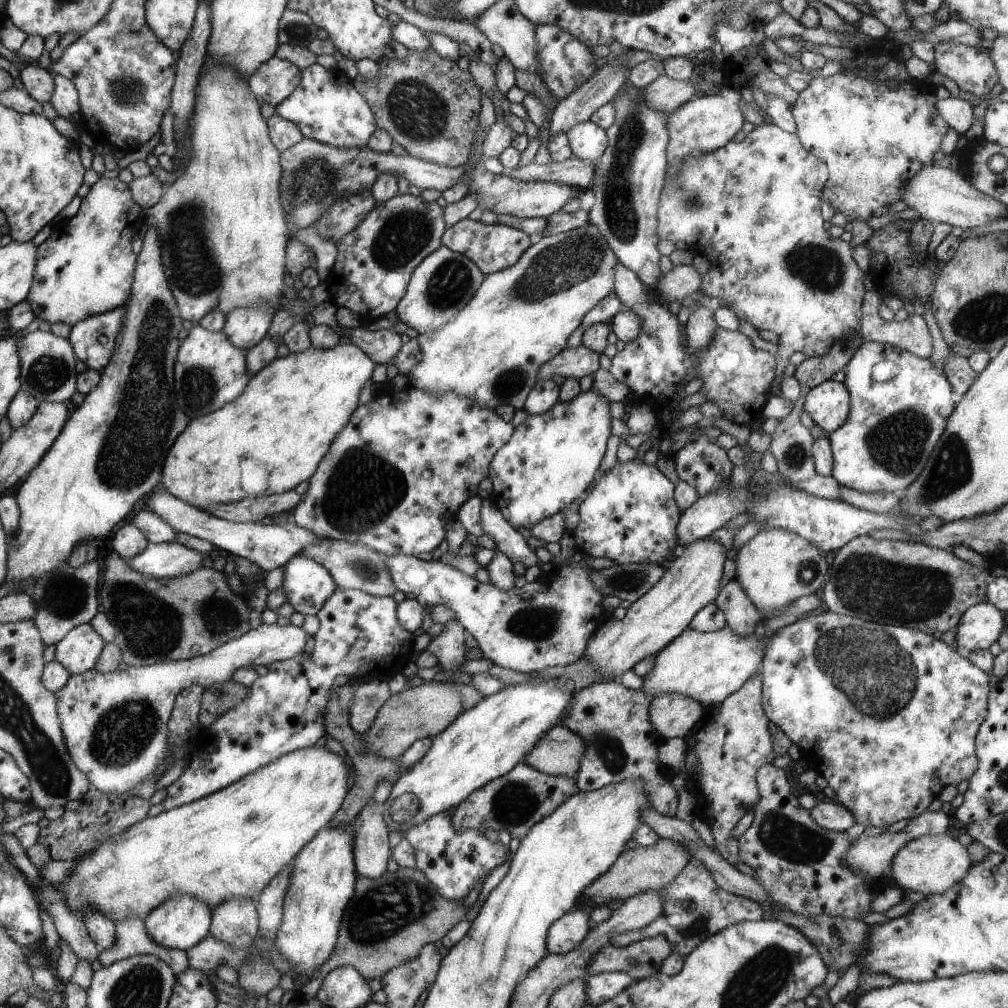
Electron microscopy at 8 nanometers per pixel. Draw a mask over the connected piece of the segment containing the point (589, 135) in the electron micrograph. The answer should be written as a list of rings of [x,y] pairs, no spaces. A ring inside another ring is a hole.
[[[594,121],[575,124],[568,132],[573,156],[580,160],[596,163],[608,146],[606,129]]]

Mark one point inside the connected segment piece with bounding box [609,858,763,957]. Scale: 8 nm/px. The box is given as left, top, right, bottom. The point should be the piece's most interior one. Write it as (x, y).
(695, 907)

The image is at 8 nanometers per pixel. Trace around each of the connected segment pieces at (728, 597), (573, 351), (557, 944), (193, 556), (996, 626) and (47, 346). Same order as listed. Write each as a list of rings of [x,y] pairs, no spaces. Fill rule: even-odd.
[[[735,578],[719,590],[719,596],[715,598],[714,604],[723,610],[726,624],[743,637],[752,635],[758,622],[763,620],[755,604]]]
[[[579,345],[576,348],[565,348],[550,361],[540,366],[537,374],[538,381],[552,379],[554,374],[560,374],[564,378],[580,379],[595,373],[600,368],[600,356],[600,353],[590,350],[584,345]]]
[[[577,907],[570,909],[551,926],[547,934],[547,951],[549,954],[561,955],[570,952],[586,938],[590,932],[588,926],[589,911]]]
[[[178,541],[165,542],[165,543],[151,543],[147,546],[146,549],[143,550],[142,553],[137,554],[134,558],[126,559],[139,573],[148,575],[150,577],[156,578],[176,578],[176,577],[184,577],[189,575],[190,573],[194,573],[195,570],[198,570],[203,567],[203,562],[205,560],[205,556],[213,556],[213,555],[205,555],[200,551],[190,549],[187,546],[184,546],[182,543]]]
[[[992,603],[972,605],[954,629],[956,646],[968,653],[989,649],[1006,627],[1005,617]]]
[[[34,331],[23,336],[19,342],[22,359],[23,389],[41,403],[61,403],[72,400],[79,387],[78,358],[70,338],[56,336],[54,332]]]

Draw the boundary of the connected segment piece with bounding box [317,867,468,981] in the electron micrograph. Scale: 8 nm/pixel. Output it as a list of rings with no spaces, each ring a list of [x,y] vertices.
[[[400,867],[396,872],[386,871],[378,878],[359,875],[351,907],[343,914],[335,950],[317,971],[326,976],[342,965],[352,965],[366,979],[381,979],[398,965],[412,961],[424,946],[435,943],[461,920],[468,908],[462,902],[444,898],[429,878],[418,869]]]

